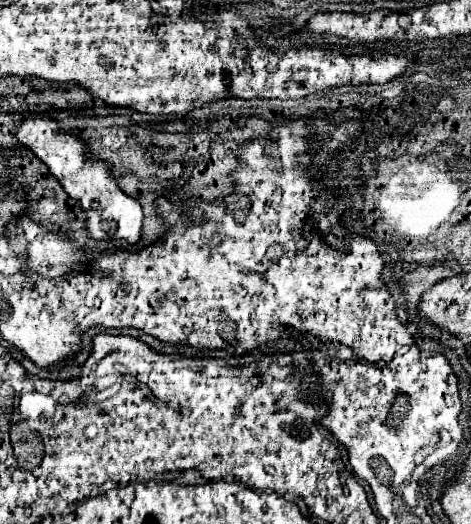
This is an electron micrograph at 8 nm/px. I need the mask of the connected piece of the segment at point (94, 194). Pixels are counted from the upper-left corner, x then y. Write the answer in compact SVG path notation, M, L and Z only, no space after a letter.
M25 115L23 123L17 127L17 139L29 147L57 177L63 185L65 193L79 201L79 207L85 211L85 229L87 235L95 241L113 239L119 229L119 239L129 245L139 245L141 241L141 227L143 227L143 211L141 205L125 195L117 183L111 167L101 159L87 159L85 143L75 135L65 135L59 131L57 123L49 119L49 115Z

